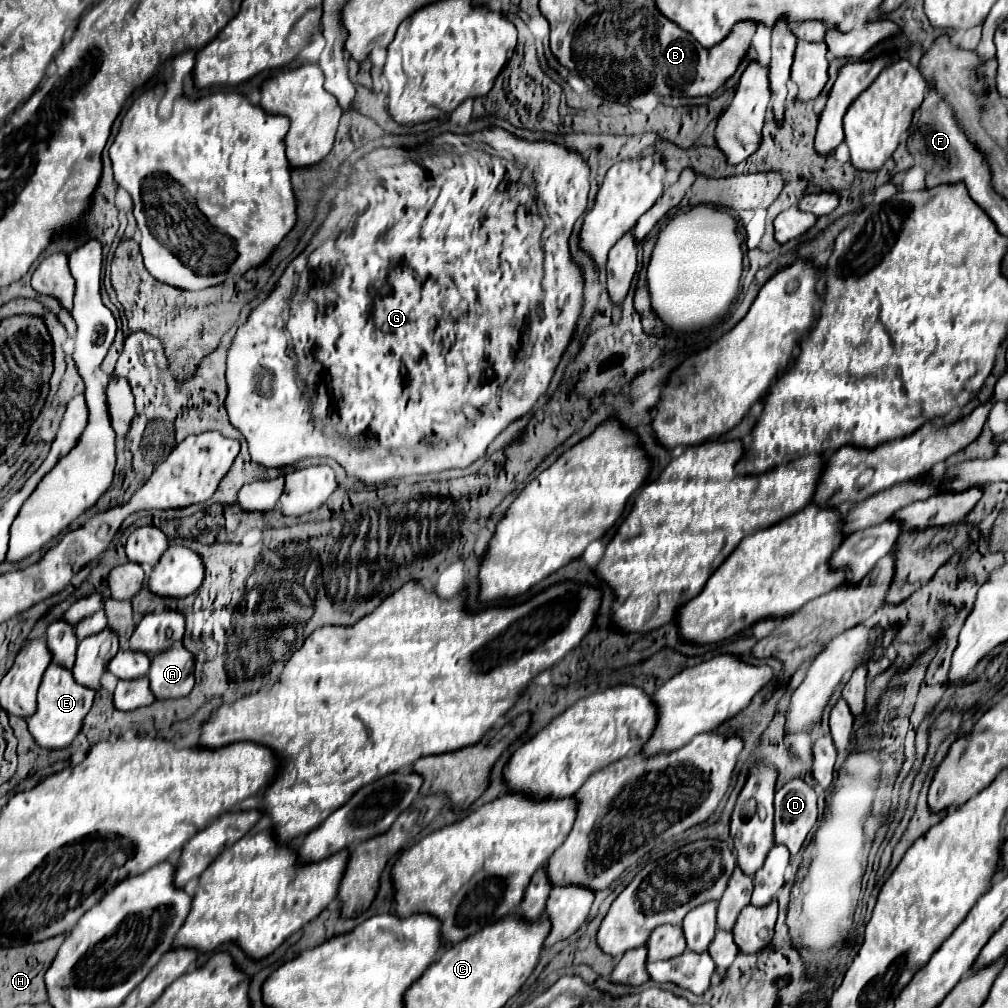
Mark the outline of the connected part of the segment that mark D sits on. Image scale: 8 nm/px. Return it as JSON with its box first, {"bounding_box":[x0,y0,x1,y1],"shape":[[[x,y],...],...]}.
{"bounding_box":[775,779,817,855],"shape":[[[791,779],[775,793],[775,843],[787,841],[791,855],[799,853],[817,821],[817,795],[801,779]]]}

